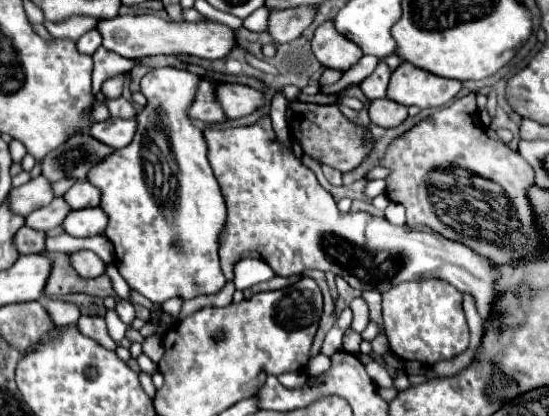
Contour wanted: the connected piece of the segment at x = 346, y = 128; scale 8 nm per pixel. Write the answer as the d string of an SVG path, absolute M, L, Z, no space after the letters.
M295 102L289 106L291 108L291 118L301 118L303 126L299 134L295 134L301 144L305 154L317 158L321 164L329 164L331 168L337 168L341 172L349 172L361 164L361 160L369 154L371 144L363 144L363 128L351 124L335 104L305 104L305 102Z

